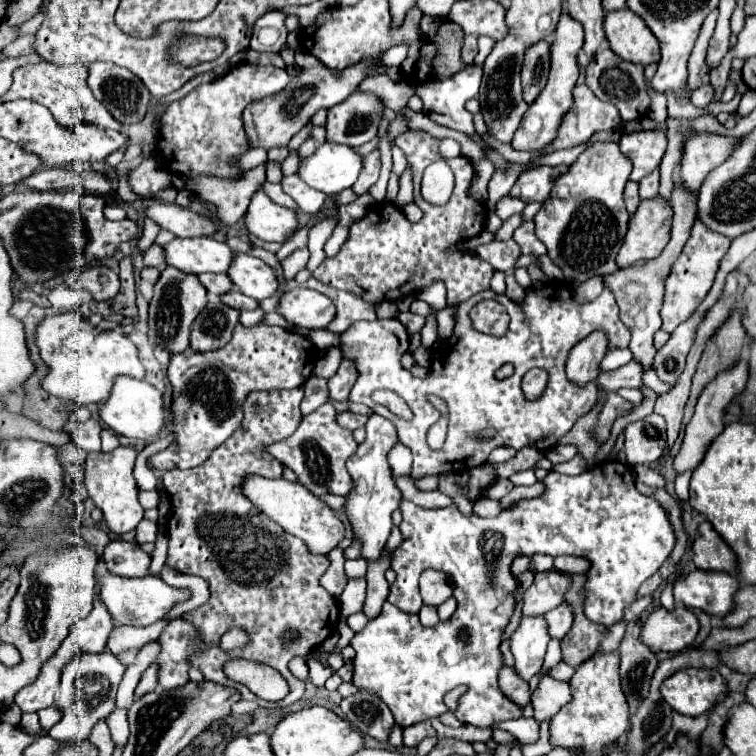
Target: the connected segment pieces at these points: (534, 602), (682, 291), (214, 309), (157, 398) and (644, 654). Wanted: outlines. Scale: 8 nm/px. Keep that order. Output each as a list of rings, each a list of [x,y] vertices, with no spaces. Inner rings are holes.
[[[557,569],[535,573],[533,585],[523,595],[523,617],[545,615],[553,607],[561,605],[565,599],[565,591],[571,587],[571,573],[563,573]]]
[[[697,217],[693,221],[691,227],[691,237],[687,239],[679,259],[673,263],[671,273],[665,281],[665,299],[663,299],[663,307],[661,307],[661,319],[663,331],[673,331],[679,323],[683,323],[685,319],[689,319],[693,315],[693,311],[699,307],[699,303],[705,299],[705,295],[709,293],[715,273],[719,269],[719,263],[723,259],[723,255],[727,253],[731,241],[727,237],[723,237],[721,233],[709,231],[709,227],[705,227]]]
[[[213,297],[193,321],[189,347],[193,351],[217,351],[225,347],[233,335],[237,321],[239,311],[221,303],[219,297]]]
[[[119,377],[115,381],[111,397],[105,403],[99,403],[99,417],[117,435],[123,435],[129,439],[141,439],[141,441],[149,441],[157,437],[169,421],[165,419],[167,409],[163,403],[163,393],[155,389],[151,383],[139,381],[133,377]]]
[[[633,619],[627,623],[619,655],[621,687],[633,711],[639,705],[639,701],[649,695],[649,681],[659,663],[657,655],[645,643],[641,643],[641,619]]]

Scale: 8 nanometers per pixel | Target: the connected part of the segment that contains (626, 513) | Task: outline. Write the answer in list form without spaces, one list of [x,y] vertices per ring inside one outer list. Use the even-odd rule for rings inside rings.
[[[619,461],[599,463],[593,469],[587,469],[585,473],[575,477],[551,471],[547,475],[547,489],[541,497],[522,500],[509,509],[503,509],[497,517],[479,517],[474,513],[463,515],[455,504],[439,509],[423,509],[415,503],[401,503],[401,513],[403,545],[399,551],[393,553],[395,565],[391,565],[391,569],[397,573],[397,579],[391,585],[391,593],[387,599],[389,603],[383,605],[381,615],[369,619],[369,623],[351,639],[351,647],[355,649],[353,683],[361,689],[377,691],[379,697],[389,705],[395,723],[401,727],[409,727],[413,723],[427,721],[445,713],[447,705],[443,703],[443,695],[455,685],[467,685],[467,693],[459,697],[455,709],[457,719],[465,725],[491,727],[497,721],[523,717],[523,707],[507,699],[497,685],[497,677],[503,667],[503,655],[499,651],[499,645],[515,609],[515,577],[511,575],[511,563],[515,557],[549,553],[577,555],[589,559],[591,569],[587,573],[589,581],[585,583],[583,609],[591,621],[609,627],[623,619],[623,611],[637,599],[641,583],[647,581],[665,563],[675,545],[675,535],[665,509],[657,501],[641,495],[635,487],[631,467]],[[423,569],[443,571],[451,575],[455,585],[453,595],[457,599],[457,611],[455,615],[451,615],[451,619],[447,619],[445,623],[439,621],[435,627],[423,627],[419,623],[419,617],[407,615],[417,613],[421,607],[419,575]],[[463,629],[469,631],[469,643],[459,641],[459,633]]]

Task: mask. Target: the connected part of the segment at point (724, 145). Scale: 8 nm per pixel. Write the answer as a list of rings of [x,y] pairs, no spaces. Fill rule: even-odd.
[[[697,133],[685,143],[683,161],[679,169],[679,183],[689,191],[697,191],[705,181],[707,173],[723,163],[733,151],[734,137],[725,137],[717,133]]]

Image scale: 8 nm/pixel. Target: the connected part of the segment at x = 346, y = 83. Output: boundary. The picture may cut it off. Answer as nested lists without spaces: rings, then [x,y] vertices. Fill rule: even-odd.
[[[317,59],[301,63],[301,75],[297,75],[285,89],[281,89],[277,95],[267,95],[265,99],[249,103],[249,107],[245,107],[243,123],[245,133],[249,135],[249,147],[261,147],[265,151],[273,147],[285,147],[291,141],[291,137],[305,127],[305,123],[313,117],[313,113],[319,107],[333,107],[347,99],[355,91],[355,87],[365,79],[365,69],[373,61],[375,59],[365,59],[355,67],[347,67],[341,71],[341,77],[335,77]]]

